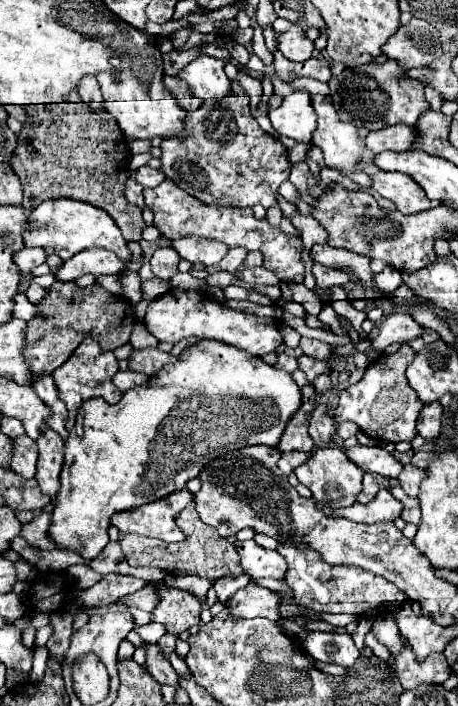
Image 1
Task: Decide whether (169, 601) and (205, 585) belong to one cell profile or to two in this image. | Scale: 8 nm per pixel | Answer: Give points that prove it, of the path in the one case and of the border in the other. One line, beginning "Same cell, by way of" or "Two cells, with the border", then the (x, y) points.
Two cells, with the border (163, 581), (168, 586), (174, 586), (179, 588), (179, 590), (191, 592), (195, 598), (199, 598), (201, 601)

